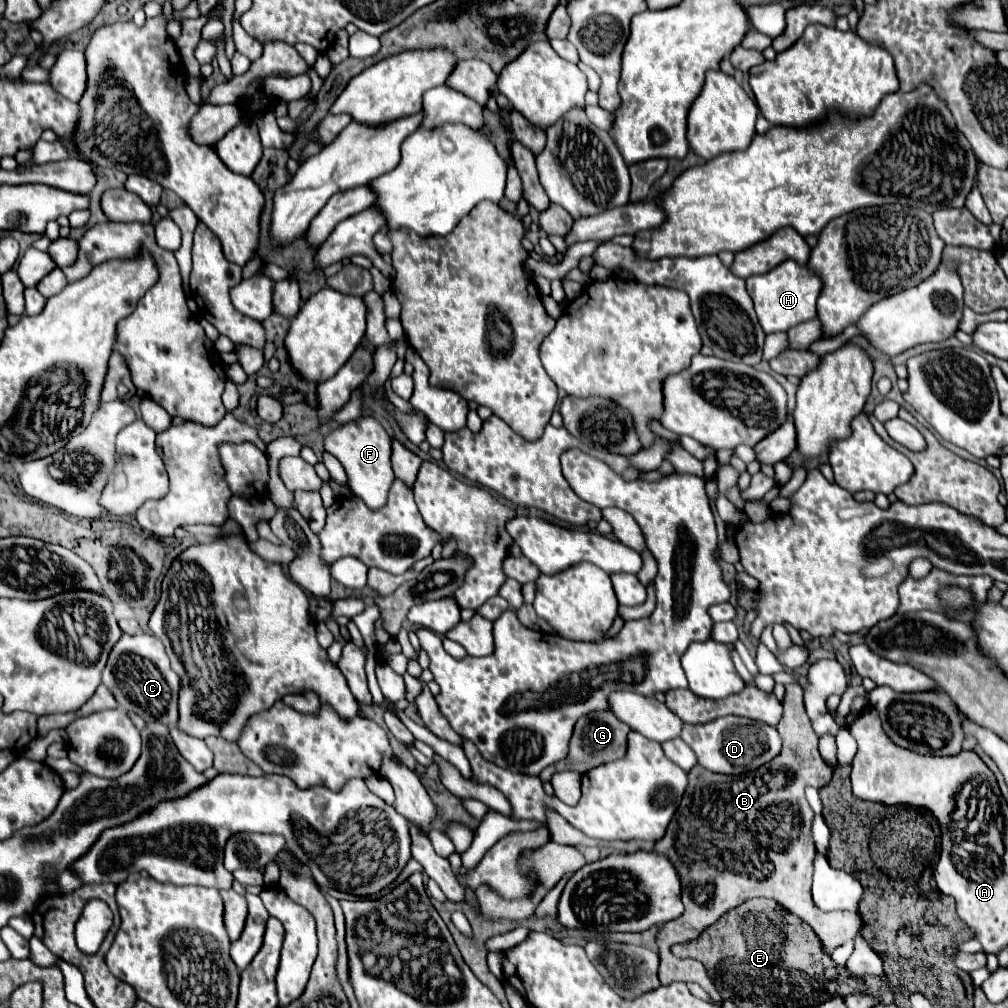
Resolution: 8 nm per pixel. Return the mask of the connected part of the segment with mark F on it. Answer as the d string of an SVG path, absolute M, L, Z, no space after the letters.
M366 415L356 421L344 423L326 437L324 447L346 469L348 487L354 491L354 495L360 497L368 507L380 509L386 503L386 495L394 479L394 473L390 467L390 435L380 425L380 421Z

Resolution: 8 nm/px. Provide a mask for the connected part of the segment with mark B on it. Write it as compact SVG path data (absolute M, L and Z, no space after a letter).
M786 685L786 697L784 697L784 715L778 723L778 733L782 737L782 751L776 755L770 763L764 767L744 773L744 775L718 775L712 773L700 765L692 767L688 771L688 787L684 791L682 803L672 817L666 835L654 845L654 851L668 857L678 871L680 883L682 883L682 903L684 903L684 915L664 923L656 935L659 952L658 978L662 985L674 983L674 981L694 981L698 983L704 991L710 993L712 999L722 1001L718 991L712 987L712 981L708 979L704 965L698 961L680 962L680 958L674 956L671 947L674 943L684 943L690 939L696 939L700 931L716 919L720 919L722 913L730 911L738 903L744 903L746 899L752 897L768 897L778 901L784 909L788 909L794 915L800 915L804 921L808 921L818 933L824 943L828 953L832 953L838 945L850 941L856 937L860 919L852 911L832 911L824 913L818 911L812 903L810 897L810 885L812 885L812 859L814 859L814 841L810 835L810 825L814 811L810 809L806 797L804 797L804 787L812 785L816 789L824 787L832 771L824 763L824 759L818 753L818 737L812 731L812 725L808 721L808 715L804 711L804 701L802 701L802 687L800 685Z

